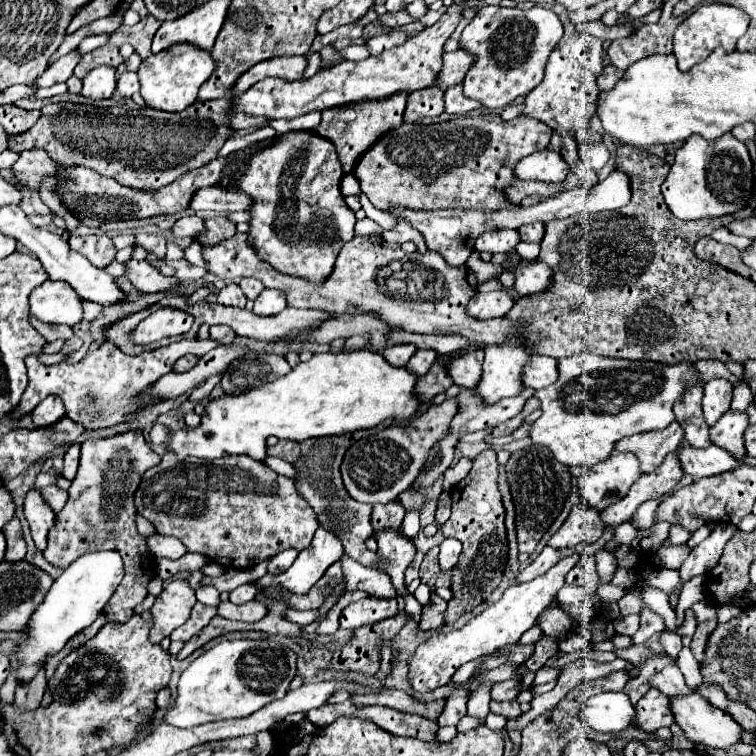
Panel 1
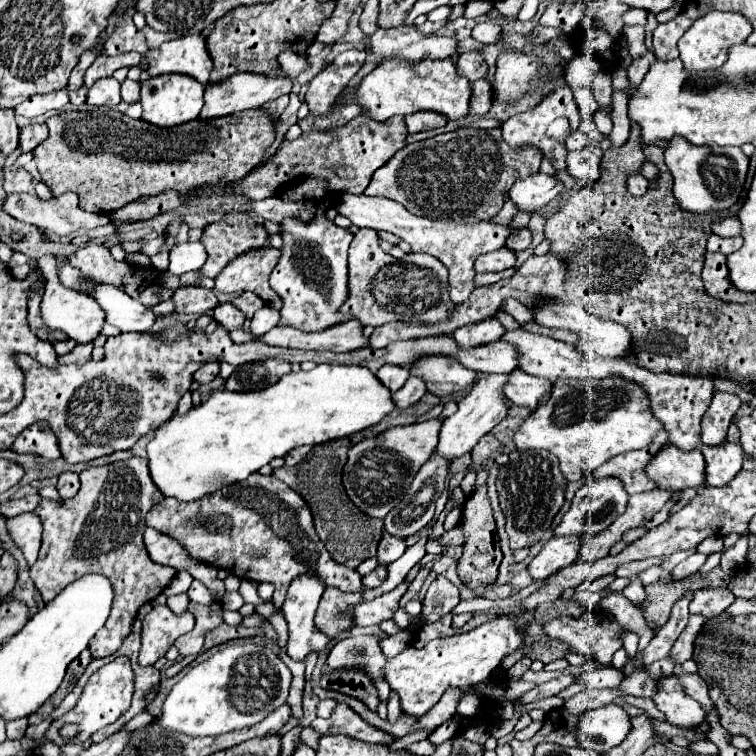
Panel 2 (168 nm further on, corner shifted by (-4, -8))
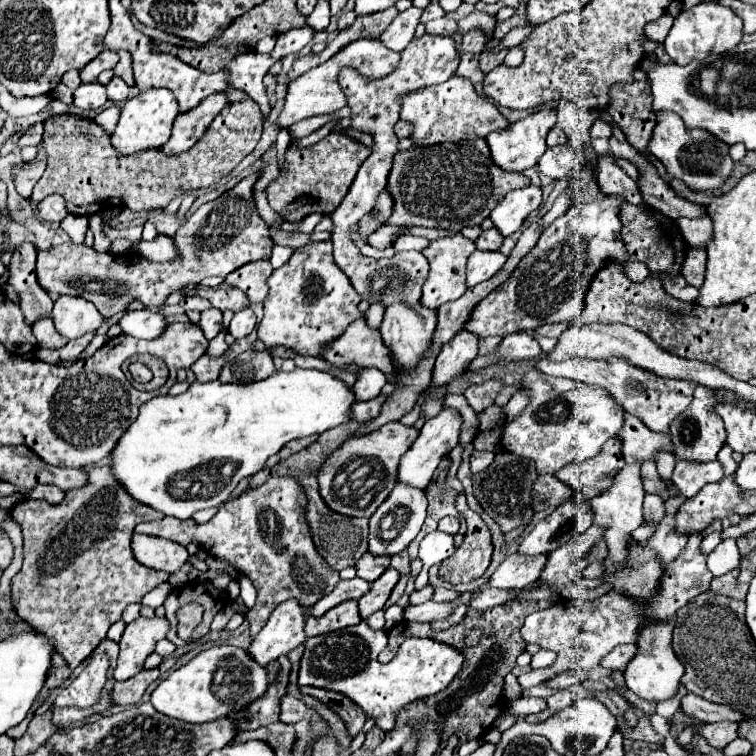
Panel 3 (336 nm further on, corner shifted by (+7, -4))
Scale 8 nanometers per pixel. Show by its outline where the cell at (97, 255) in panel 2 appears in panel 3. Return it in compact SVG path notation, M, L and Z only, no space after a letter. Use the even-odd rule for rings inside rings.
M259 172L243 178L237 186L221 194L217 200L199 206L187 222L173 234L177 258L173 262L151 262L145 256L125 254L111 256L83 244L59 244L37 256L37 278L43 290L55 294L81 296L97 306L103 318L125 312L133 300L141 300L145 308L161 308L167 296L185 286L197 286L207 276L225 276L233 270L255 262L269 260L273 240L269 226L257 212L253 202L253 186Z

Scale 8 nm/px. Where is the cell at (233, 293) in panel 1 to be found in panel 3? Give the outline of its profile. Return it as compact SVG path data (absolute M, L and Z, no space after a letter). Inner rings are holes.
M211 308L211 310L201 312L199 328L203 330L203 334L205 334L205 338L207 338L207 340L215 338L215 336L221 332L221 328L223 328L221 318L223 318L223 316L221 316L221 310L217 310L217 308Z

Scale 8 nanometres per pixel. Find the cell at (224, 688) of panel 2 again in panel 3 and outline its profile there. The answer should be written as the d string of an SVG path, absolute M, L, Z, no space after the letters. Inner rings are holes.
M213 646L171 672L169 678L163 678L151 694L151 704L169 718L203 724L225 718L233 710L241 710L241 706L247 706L253 702L253 698L265 694L267 686L269 682L265 668L257 666L249 654L245 654L245 650L235 646Z

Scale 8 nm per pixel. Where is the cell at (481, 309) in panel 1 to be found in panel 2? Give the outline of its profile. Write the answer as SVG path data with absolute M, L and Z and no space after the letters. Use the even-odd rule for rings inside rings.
M488 318L476 324L460 326L452 336L456 338L456 342L460 342L460 346L480 346L484 342L498 340L504 332L506 330L498 318Z

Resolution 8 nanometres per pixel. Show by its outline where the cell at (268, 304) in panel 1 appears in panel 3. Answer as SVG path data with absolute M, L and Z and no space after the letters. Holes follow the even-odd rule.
M245 308L245 310L241 310L241 312L237 312L233 316L233 320L231 320L227 330L229 330L229 334L233 338L243 338L243 336L251 334L253 328L255 328L255 314L253 314L251 308Z

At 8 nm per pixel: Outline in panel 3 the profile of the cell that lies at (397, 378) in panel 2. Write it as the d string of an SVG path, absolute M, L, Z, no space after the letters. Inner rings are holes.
M361 370L359 380L353 386L353 394L355 394L355 402L365 402L371 398L377 398L381 388L387 384L387 376L381 374L379 370Z

